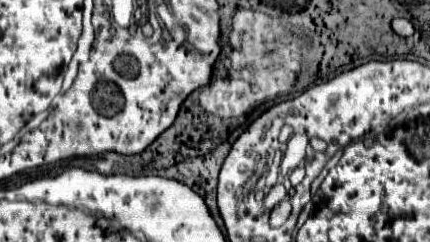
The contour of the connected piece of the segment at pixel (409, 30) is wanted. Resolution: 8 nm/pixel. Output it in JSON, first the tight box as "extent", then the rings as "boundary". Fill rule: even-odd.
{"extent":[392,18,414,36],"boundary":[[[396,18],[392,20],[392,30],[398,34],[398,36],[412,36],[414,34],[414,26],[410,20],[406,18]]]}

